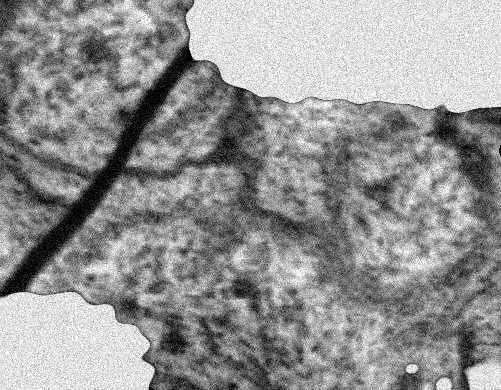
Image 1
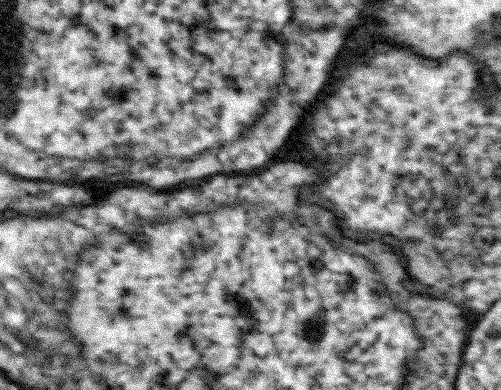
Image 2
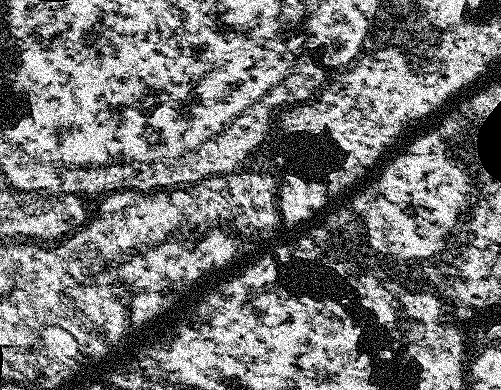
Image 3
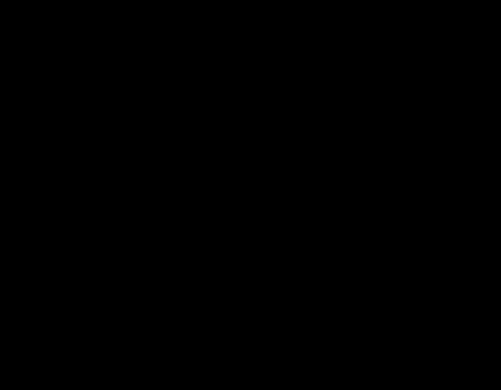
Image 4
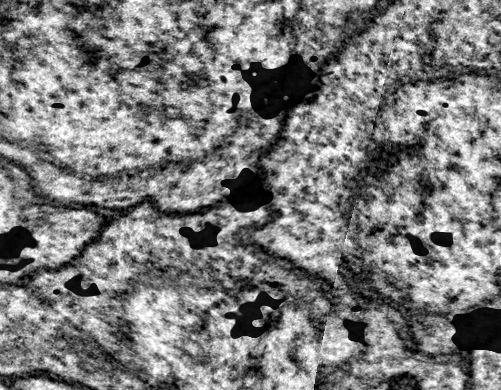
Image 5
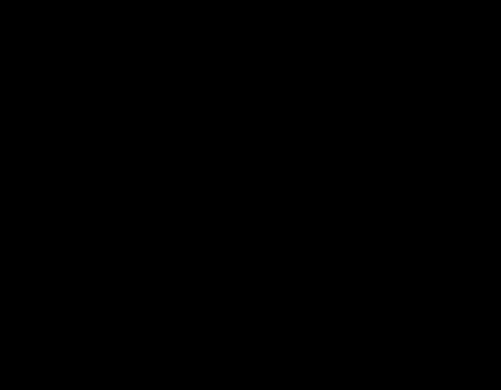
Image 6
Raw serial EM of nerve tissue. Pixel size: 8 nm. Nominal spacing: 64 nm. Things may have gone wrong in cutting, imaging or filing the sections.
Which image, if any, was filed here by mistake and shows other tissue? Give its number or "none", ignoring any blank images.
none

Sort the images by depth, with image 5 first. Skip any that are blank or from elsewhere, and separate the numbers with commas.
5, 1, 3, 2

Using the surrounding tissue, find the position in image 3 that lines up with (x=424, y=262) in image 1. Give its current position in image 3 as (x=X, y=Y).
(x=424, y=246)

